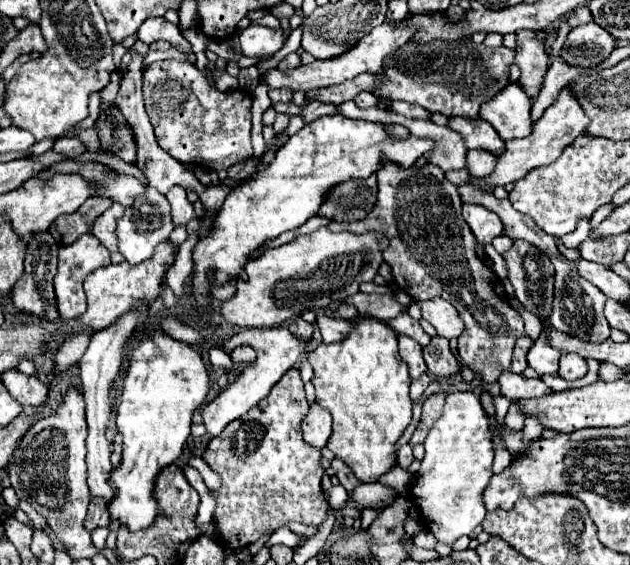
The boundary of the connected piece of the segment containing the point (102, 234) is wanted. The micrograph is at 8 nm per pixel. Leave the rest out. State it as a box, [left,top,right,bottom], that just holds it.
[93,203,125,251]

